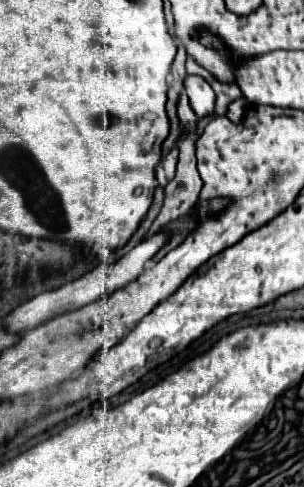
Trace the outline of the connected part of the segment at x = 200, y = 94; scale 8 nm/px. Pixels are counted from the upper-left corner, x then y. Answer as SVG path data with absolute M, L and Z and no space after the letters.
M188 75L184 79L184 89L186 89L186 95L190 97L190 105L192 105L192 109L198 117L204 117L204 115L212 113L214 91L212 91L208 82L204 81L204 77Z

